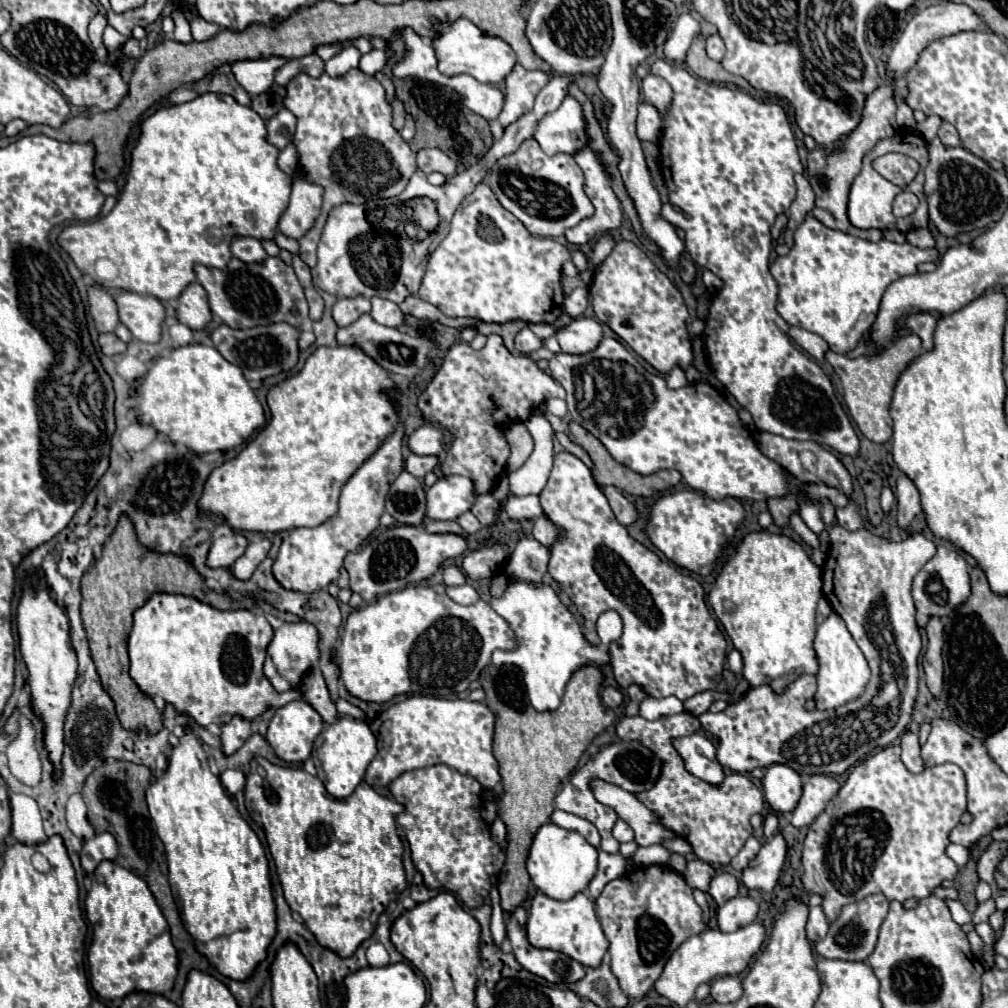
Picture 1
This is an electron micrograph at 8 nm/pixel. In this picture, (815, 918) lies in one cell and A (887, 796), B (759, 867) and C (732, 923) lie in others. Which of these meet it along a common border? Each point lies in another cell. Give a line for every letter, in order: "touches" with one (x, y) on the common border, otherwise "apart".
A: touches (825, 913)
B: apart
C: apart

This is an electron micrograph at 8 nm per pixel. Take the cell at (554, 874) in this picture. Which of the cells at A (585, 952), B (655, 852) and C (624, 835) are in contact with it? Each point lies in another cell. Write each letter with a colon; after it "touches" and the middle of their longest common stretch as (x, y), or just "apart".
A: touches (559, 899)
B: apart
C: apart

